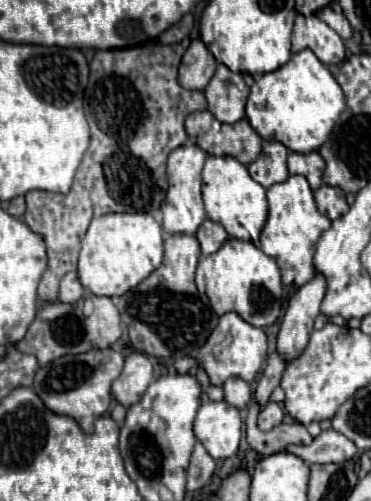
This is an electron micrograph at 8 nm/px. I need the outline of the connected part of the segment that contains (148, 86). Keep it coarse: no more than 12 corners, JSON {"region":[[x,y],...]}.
{"region":[[182,44],[96,50],[68,194],[32,190],[56,302],[94,216],[154,214],[204,92]]}

